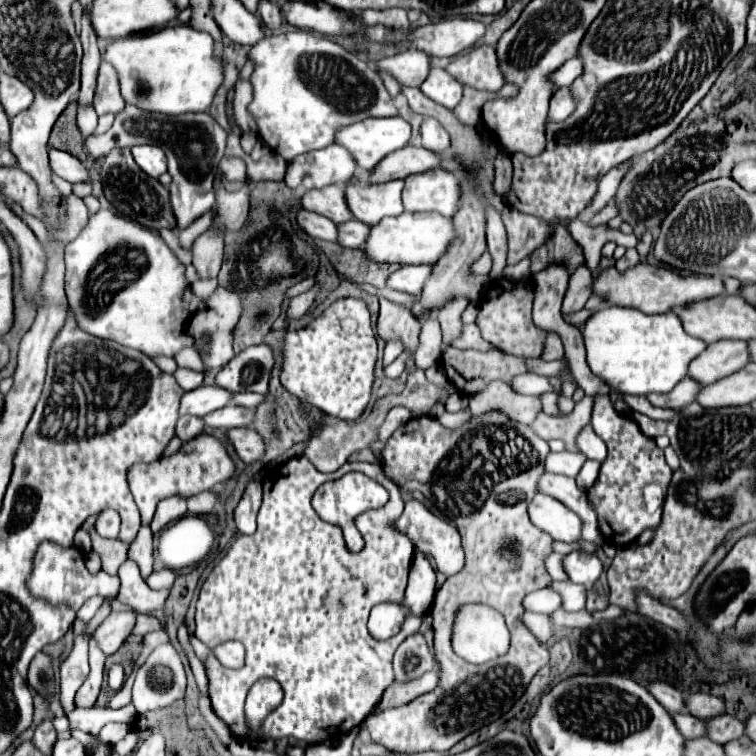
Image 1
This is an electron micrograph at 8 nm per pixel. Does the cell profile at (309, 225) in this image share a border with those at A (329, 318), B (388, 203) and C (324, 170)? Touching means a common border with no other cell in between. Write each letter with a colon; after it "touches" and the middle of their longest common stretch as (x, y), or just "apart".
A: apart
B: apart
C: apart

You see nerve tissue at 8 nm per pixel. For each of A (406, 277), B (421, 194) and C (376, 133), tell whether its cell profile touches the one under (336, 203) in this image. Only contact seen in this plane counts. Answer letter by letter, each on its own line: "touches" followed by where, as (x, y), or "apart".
A: apart
B: apart
C: apart

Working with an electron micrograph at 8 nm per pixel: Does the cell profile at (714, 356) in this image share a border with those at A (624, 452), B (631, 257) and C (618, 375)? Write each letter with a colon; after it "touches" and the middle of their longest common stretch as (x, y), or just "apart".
A: apart
B: apart
C: touches (694, 359)

